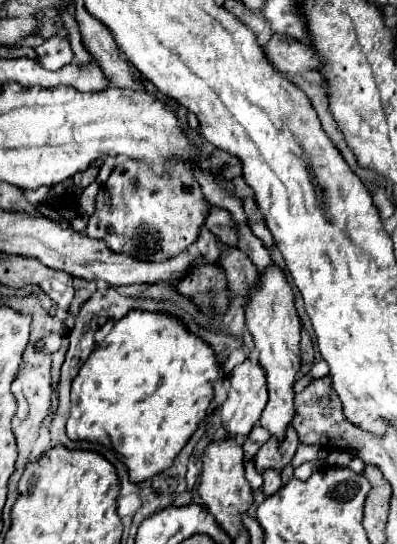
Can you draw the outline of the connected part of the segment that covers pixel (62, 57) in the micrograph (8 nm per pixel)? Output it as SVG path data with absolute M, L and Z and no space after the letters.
M61 35L45 39L39 47L35 47L35 53L37 53L39 65L49 71L55 71L73 61L73 51L71 51L69 39L61 37Z

